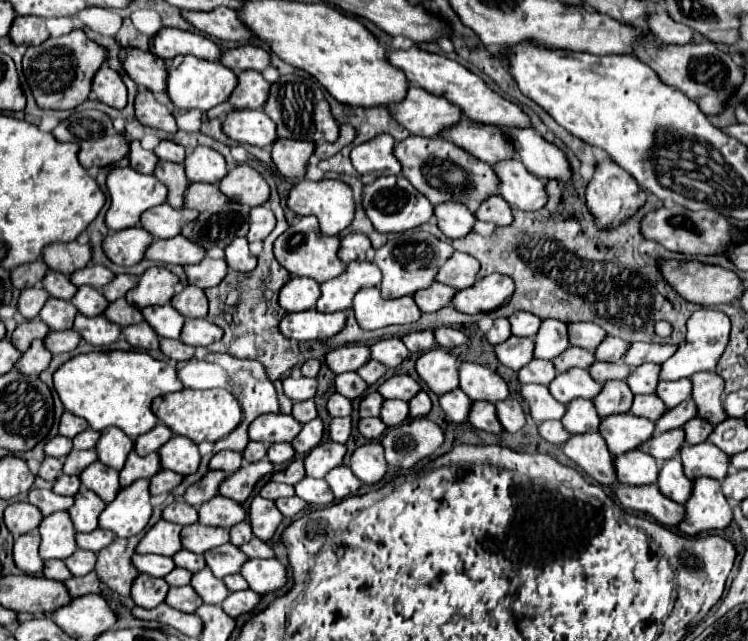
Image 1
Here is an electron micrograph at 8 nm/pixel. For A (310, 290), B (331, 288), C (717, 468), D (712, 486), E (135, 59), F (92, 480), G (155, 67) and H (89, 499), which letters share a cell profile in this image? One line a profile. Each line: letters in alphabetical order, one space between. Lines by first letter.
A
B
C
D
E G
F
H

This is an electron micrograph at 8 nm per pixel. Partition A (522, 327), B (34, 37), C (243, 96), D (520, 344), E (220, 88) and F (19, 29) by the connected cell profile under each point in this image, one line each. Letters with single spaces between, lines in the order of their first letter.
A
B F
C
D
E

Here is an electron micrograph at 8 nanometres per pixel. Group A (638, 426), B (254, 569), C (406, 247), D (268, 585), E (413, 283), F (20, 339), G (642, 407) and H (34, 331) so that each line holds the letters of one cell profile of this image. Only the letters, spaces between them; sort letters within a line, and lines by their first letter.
A
B D
C E
F H
G

